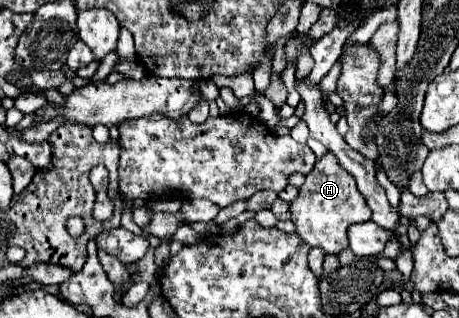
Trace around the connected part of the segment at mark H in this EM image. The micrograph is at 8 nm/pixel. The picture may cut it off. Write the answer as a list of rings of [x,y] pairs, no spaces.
[[[330,151],[322,159],[318,159],[314,171],[306,175],[298,197],[290,203],[290,213],[300,239],[310,247],[322,247],[326,253],[340,253],[342,249],[346,249],[346,229],[354,223],[368,221],[372,215],[370,207],[366,207],[366,199],[362,199],[362,193],[356,189],[354,177],[338,167],[338,159],[334,159]]]

